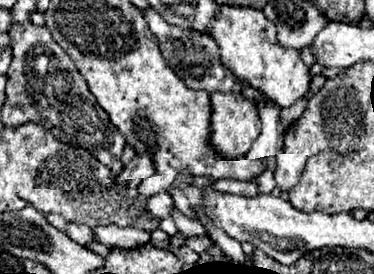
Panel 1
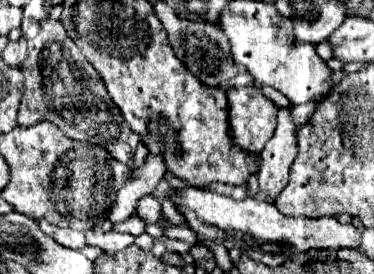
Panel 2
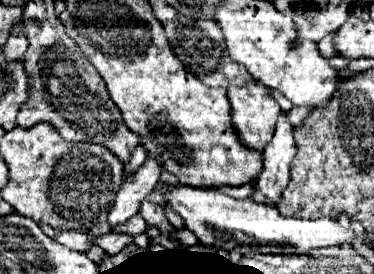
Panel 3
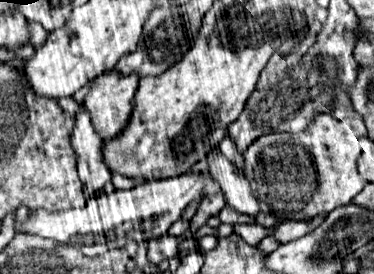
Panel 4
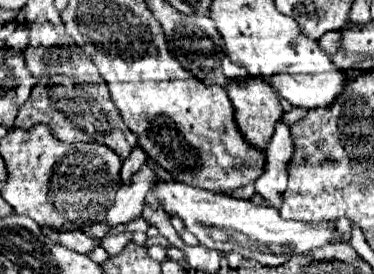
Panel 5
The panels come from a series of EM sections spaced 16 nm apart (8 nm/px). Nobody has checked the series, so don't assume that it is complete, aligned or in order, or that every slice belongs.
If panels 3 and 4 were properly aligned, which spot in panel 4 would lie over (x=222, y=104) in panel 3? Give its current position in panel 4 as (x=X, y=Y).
(x=143, y=94)

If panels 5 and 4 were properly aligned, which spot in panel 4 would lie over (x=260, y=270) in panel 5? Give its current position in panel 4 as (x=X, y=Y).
(x=105, y=260)

